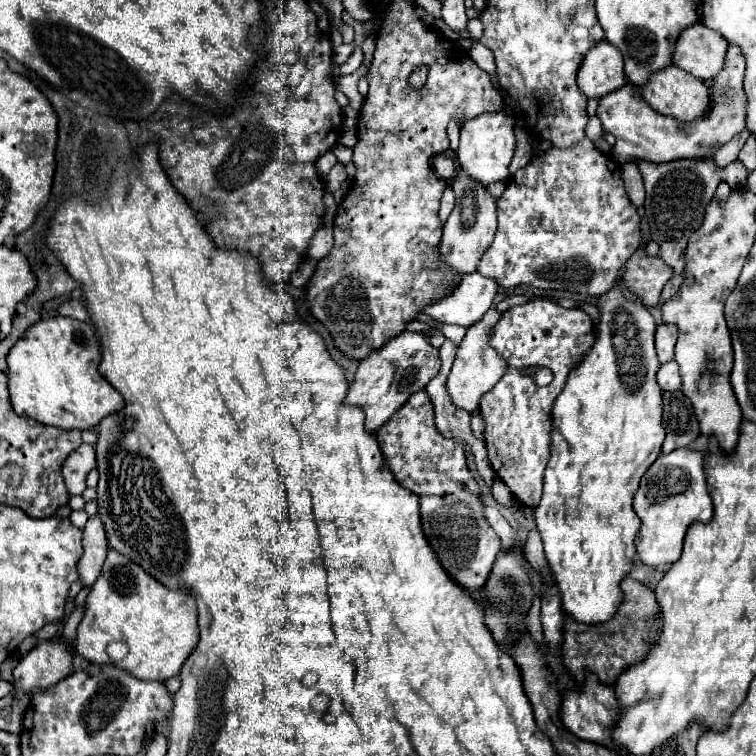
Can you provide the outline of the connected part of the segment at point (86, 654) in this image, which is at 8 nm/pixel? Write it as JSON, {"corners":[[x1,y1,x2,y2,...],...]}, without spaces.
{"corners":[[108,551,102,573,86,597,84,617,76,631,76,653,88,663,120,667,136,679,166,681,180,673,182,663,188,659,196,643,196,601,184,591,164,589,164,585,156,583,156,579,152,579,142,567,136,567,130,559,124,559,124,555,116,555,116,551]]}

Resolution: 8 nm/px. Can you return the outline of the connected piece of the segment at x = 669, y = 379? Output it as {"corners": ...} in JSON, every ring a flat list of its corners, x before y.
{"corners":[[668,361,668,363,660,365,658,385,660,385,662,391,678,391,682,387,680,373,678,373,678,363,676,361]]}

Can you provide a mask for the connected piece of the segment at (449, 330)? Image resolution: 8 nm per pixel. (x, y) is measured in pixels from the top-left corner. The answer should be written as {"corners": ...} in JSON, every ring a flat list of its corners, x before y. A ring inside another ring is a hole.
{"corners":[[444,325,442,327,442,333,444,333,444,337,450,337,456,345,462,341,462,337,464,337,464,327,462,325]]}

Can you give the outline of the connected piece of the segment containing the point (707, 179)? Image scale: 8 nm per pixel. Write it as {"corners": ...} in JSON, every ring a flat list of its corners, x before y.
{"corners":[[630,159,642,175,644,187,646,187,646,205,644,205,644,217,648,219,652,239,660,245,660,257,672,265,674,273,680,275,686,267,684,251,688,245,690,235,702,225,706,207,712,201,712,195,720,181,726,181,732,189,744,186,748,172,739,160,726,165,722,171,716,169,714,161,672,161,672,163,648,163,644,159]]}

